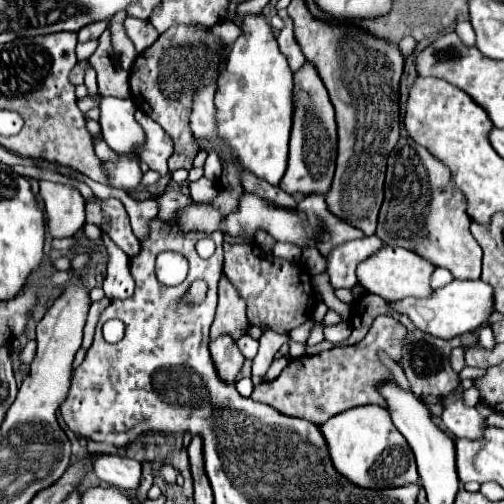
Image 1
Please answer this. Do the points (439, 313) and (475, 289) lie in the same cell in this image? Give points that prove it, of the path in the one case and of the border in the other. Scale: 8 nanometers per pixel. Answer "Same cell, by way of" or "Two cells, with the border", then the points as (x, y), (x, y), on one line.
Same cell, by way of (455, 303)

